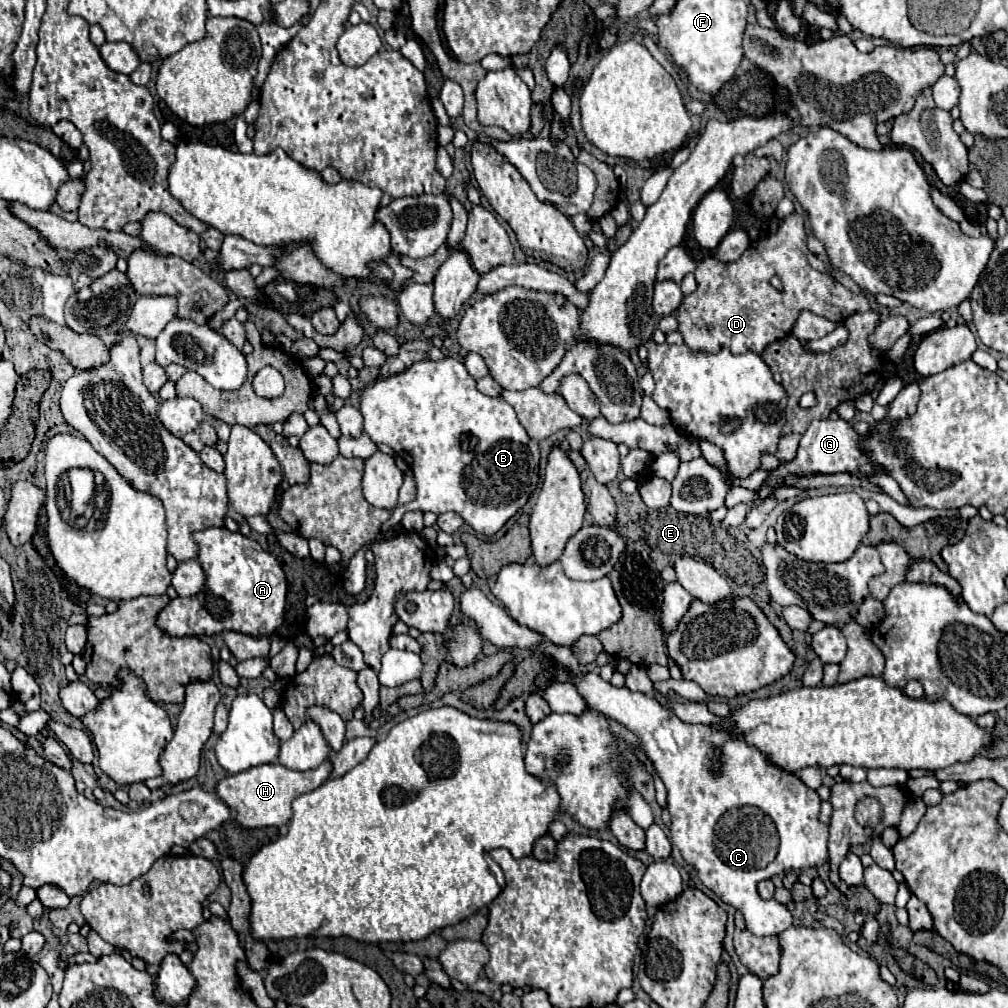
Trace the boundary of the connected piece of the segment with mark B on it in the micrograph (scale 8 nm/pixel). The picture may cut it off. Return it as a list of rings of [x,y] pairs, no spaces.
[[[457,358],[439,362],[425,360],[409,370],[377,380],[359,390],[359,410],[363,414],[363,430],[375,444],[389,444],[413,470],[417,482],[417,498],[411,504],[397,506],[391,524],[399,522],[399,514],[407,510],[421,512],[457,512],[479,534],[493,536],[505,522],[525,506],[539,482],[539,446],[519,424],[515,410],[503,398],[491,398],[475,388],[475,378]]]

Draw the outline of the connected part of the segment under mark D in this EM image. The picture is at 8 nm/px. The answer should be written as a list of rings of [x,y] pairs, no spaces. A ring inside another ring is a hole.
[[[791,214],[787,216],[777,232],[771,232],[763,238],[759,238],[755,244],[751,244],[743,256],[737,262],[731,264],[721,264],[715,258],[707,258],[699,262],[695,278],[697,278],[697,290],[691,296],[685,296],[679,310],[677,310],[677,320],[679,320],[679,332],[685,338],[685,344],[691,350],[705,350],[705,352],[719,352],[723,346],[727,346],[733,354],[741,352],[757,352],[761,354],[771,342],[785,338],[791,334],[791,328],[799,316],[801,310],[809,310],[817,316],[823,316],[835,324],[841,324],[847,316],[855,312],[867,312],[869,310],[869,300],[863,294],[855,294],[847,290],[843,284],[837,284],[833,278],[825,276],[823,272],[817,272],[809,262],[807,262],[807,234],[803,226],[801,214]],[[777,276],[783,284],[783,290],[775,290],[769,280]]]

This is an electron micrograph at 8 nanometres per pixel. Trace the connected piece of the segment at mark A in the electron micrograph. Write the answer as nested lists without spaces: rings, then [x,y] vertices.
[[[207,528],[195,534],[195,540],[199,544],[199,564],[203,566],[207,574],[207,586],[191,596],[191,598],[175,598],[169,602],[167,608],[159,614],[159,628],[165,630],[169,636],[213,636],[223,630],[237,630],[251,636],[261,634],[273,634],[285,616],[285,596],[287,596],[287,580],[281,570],[281,564],[277,558],[269,552],[265,552],[255,540],[233,534],[227,528]]]

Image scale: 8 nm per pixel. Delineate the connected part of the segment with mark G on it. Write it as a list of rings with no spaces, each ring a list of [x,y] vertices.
[[[817,420],[817,422],[811,422],[807,432],[803,434],[801,438],[801,444],[799,444],[799,450],[797,450],[797,456],[789,462],[781,462],[779,468],[773,470],[771,478],[763,482],[763,486],[759,488],[759,496],[761,500],[765,500],[773,490],[775,490],[775,480],[781,480],[783,476],[787,474],[815,474],[815,472],[821,472],[821,474],[835,474],[835,472],[865,472],[865,474],[879,474],[881,468],[875,466],[867,454],[863,454],[859,448],[857,448],[857,442],[859,442],[859,434],[851,428],[849,422],[845,420]]]

